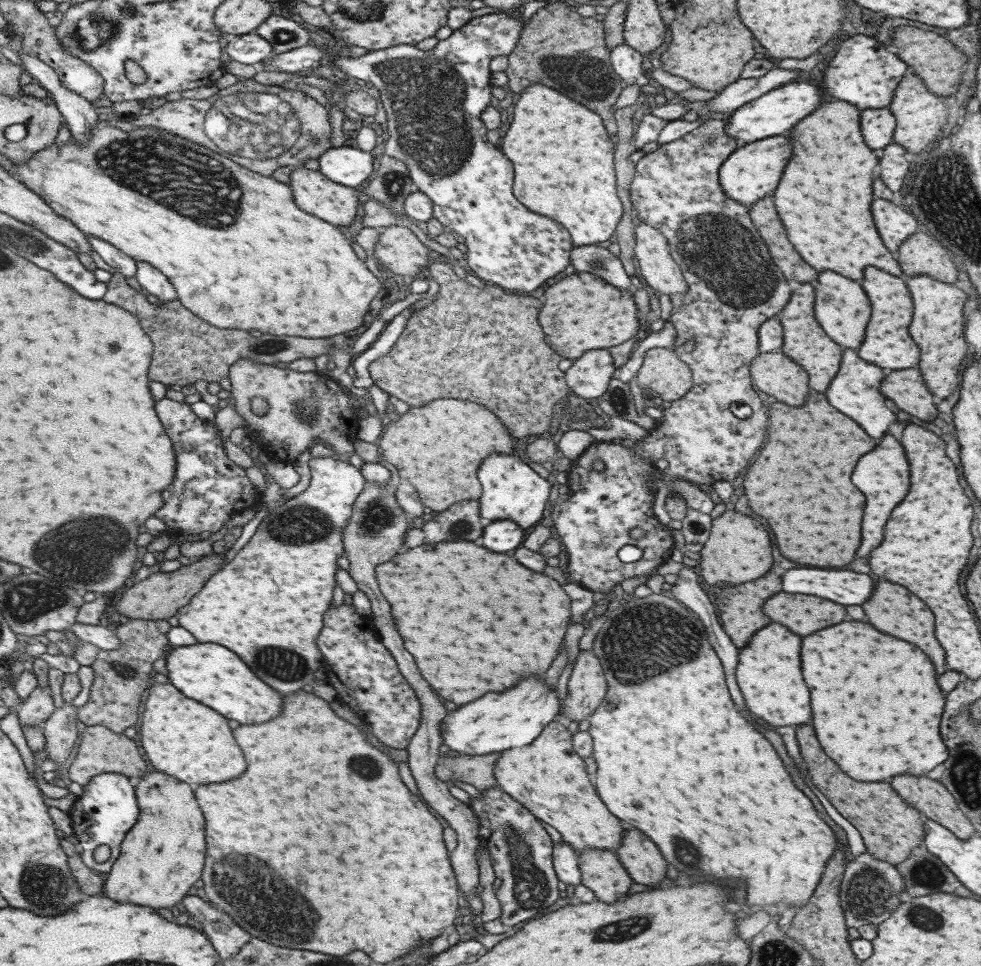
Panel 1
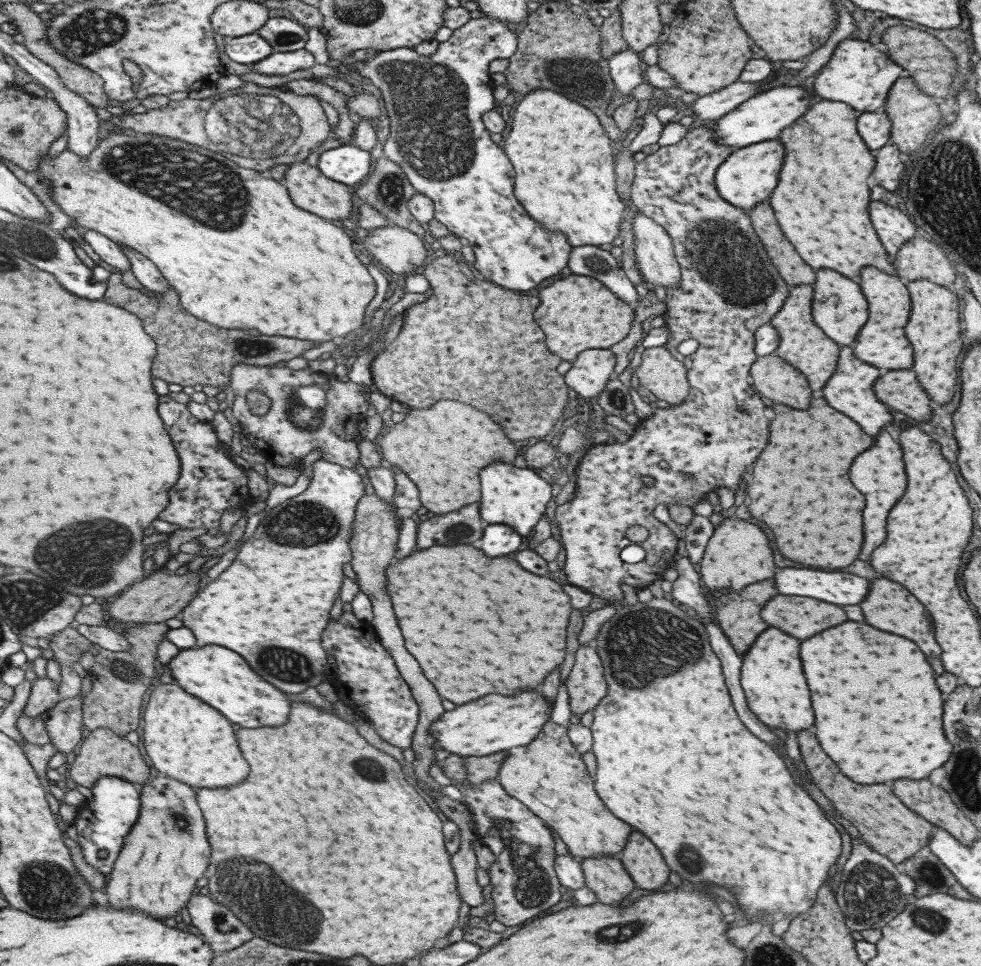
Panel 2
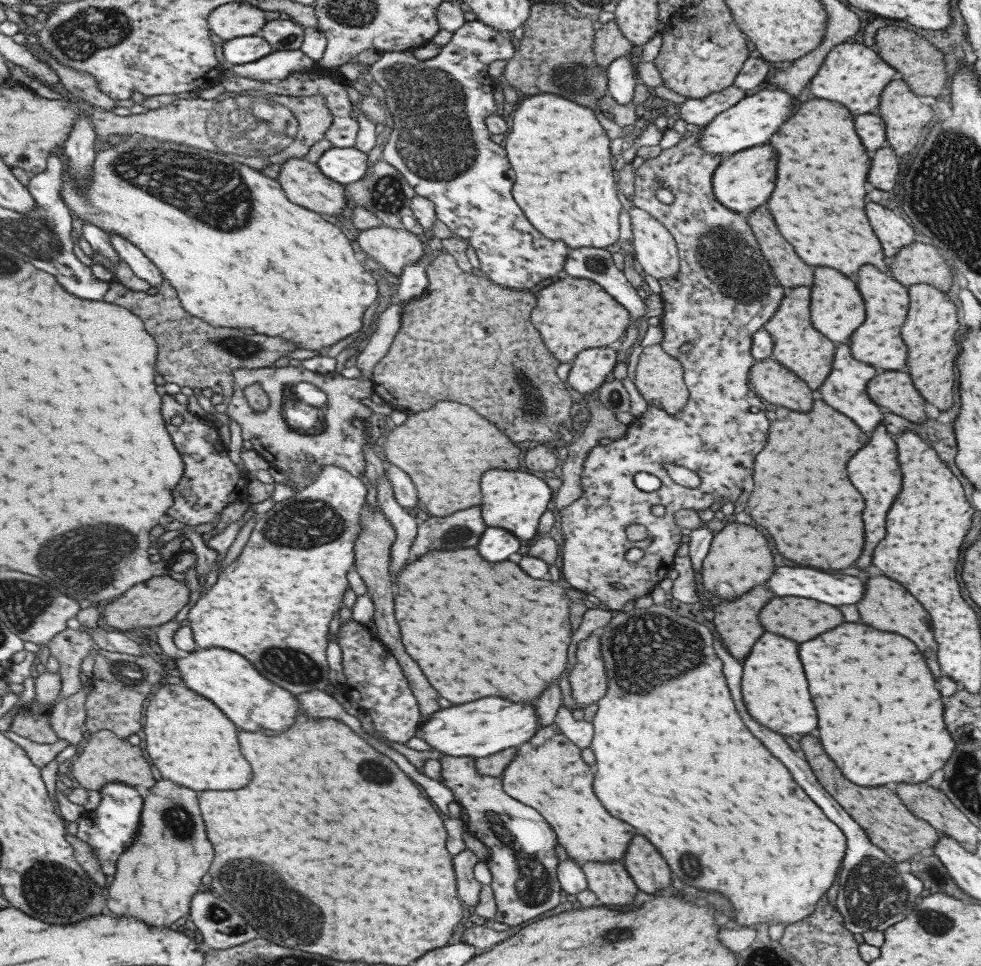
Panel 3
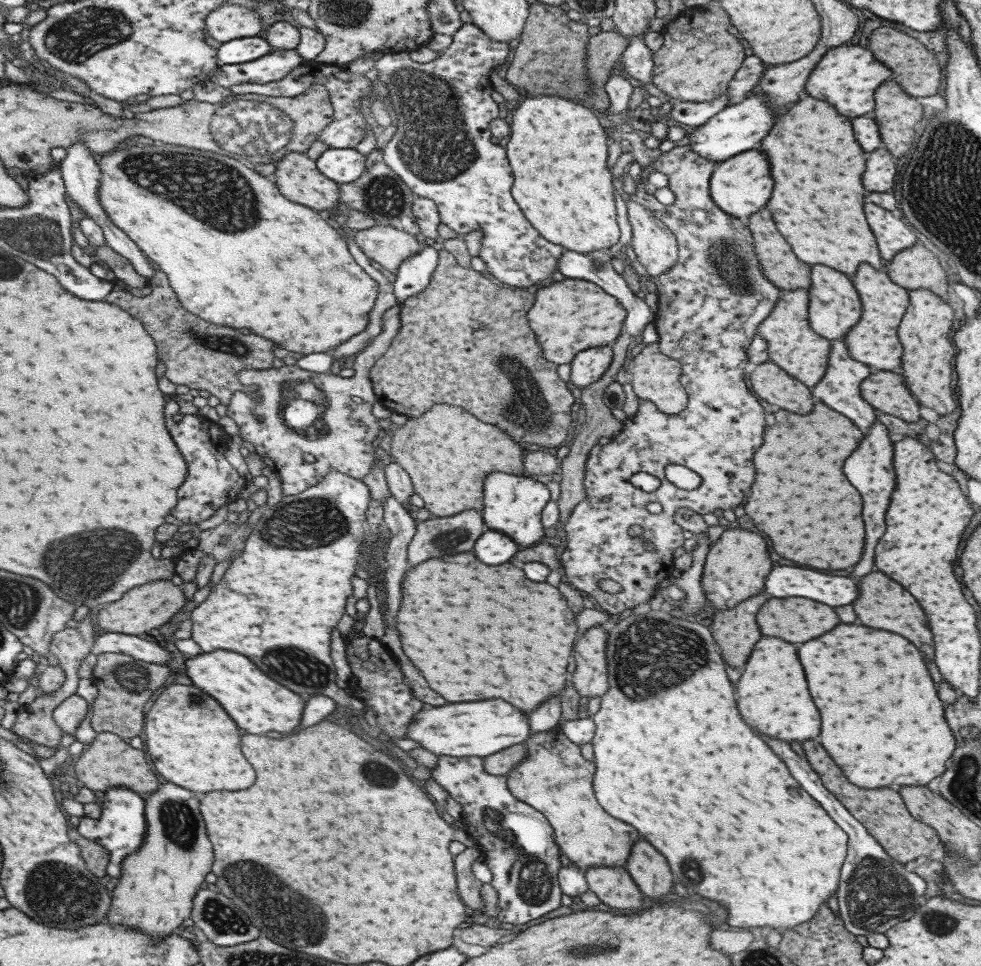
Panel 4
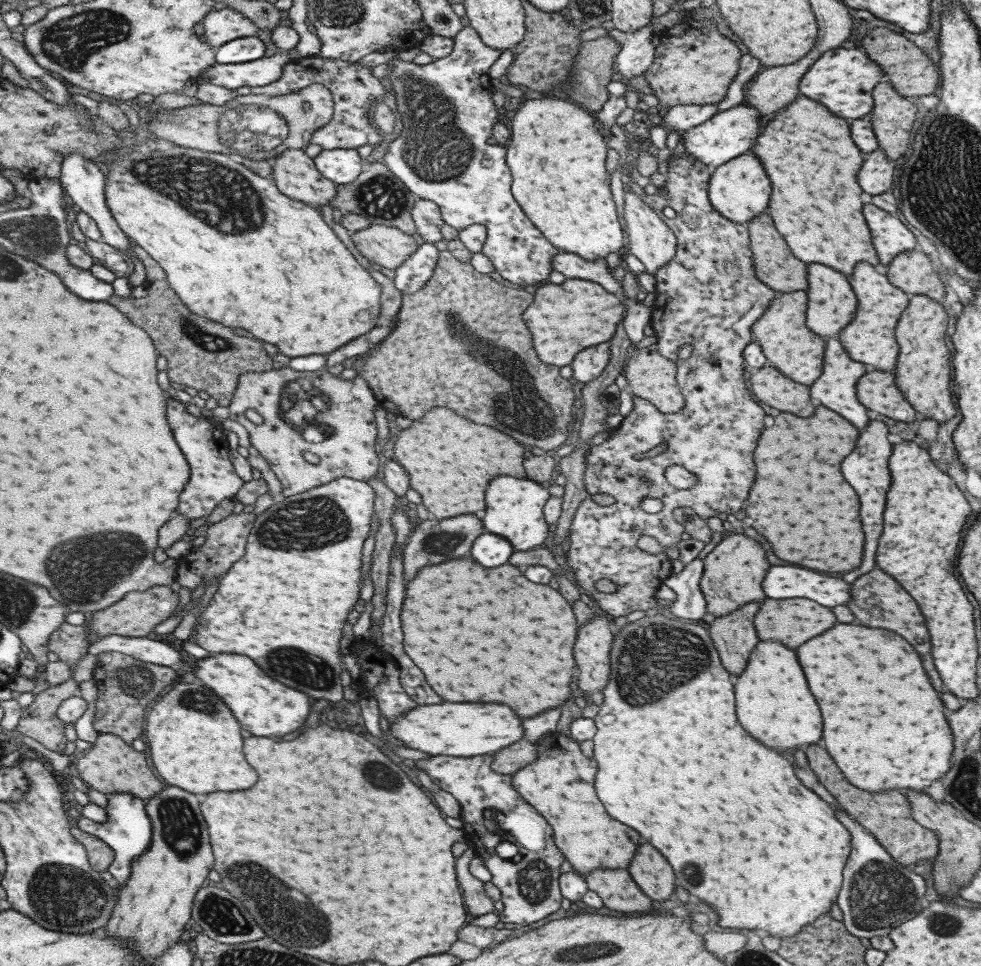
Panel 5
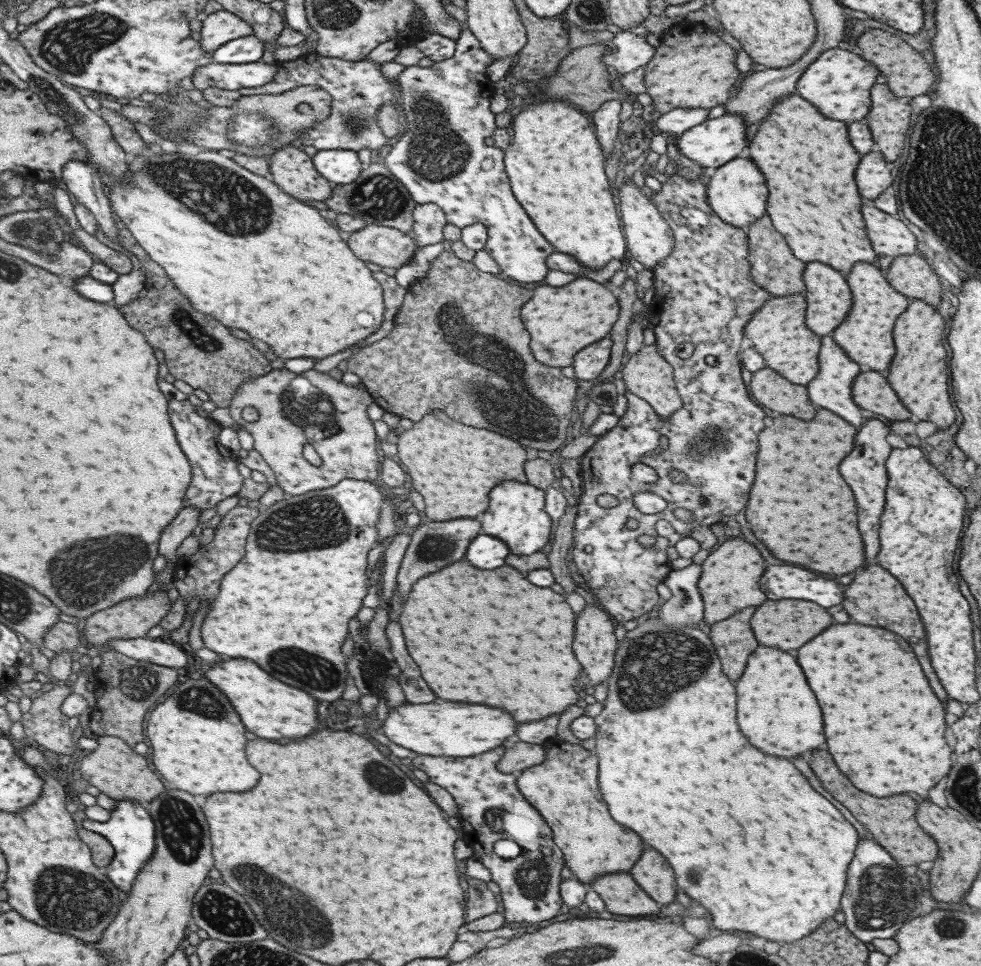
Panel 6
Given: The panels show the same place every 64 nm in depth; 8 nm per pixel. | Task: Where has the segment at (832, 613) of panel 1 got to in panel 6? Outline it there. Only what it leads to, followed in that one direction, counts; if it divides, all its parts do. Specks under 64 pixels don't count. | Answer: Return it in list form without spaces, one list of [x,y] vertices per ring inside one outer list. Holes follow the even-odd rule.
[[[765,600],[759,608],[755,608],[749,624],[759,646],[779,648],[783,652],[789,652],[797,650],[807,640],[823,632],[831,624],[831,618],[823,608],[805,600]]]

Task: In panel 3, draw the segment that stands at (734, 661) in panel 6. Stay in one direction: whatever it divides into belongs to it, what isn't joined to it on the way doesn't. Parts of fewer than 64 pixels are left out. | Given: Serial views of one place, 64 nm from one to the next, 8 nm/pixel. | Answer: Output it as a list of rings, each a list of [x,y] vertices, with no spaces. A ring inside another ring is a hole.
[[[757,586],[751,592],[735,598],[731,602],[716,604],[711,610],[713,615],[713,630],[723,642],[725,650],[741,664],[755,640],[763,634],[763,628],[757,622],[759,608],[771,600],[773,594],[765,586]]]

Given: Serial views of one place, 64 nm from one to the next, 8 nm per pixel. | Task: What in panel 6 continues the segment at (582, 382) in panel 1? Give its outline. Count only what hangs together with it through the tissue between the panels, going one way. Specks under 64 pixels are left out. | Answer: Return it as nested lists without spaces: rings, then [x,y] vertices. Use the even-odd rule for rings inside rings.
[[[603,337],[587,348],[581,348],[574,354],[572,364],[574,378],[593,380],[601,374],[610,357],[611,339]]]

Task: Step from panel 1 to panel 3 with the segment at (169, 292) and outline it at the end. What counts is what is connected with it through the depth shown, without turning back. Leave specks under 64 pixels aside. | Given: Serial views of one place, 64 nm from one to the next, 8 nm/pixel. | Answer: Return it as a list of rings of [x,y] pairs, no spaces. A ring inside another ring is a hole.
[[[115,233],[107,234],[111,248],[115,250],[118,258],[127,263],[133,274],[145,280],[149,286],[159,288],[163,278],[158,268],[137,248],[123,236]]]

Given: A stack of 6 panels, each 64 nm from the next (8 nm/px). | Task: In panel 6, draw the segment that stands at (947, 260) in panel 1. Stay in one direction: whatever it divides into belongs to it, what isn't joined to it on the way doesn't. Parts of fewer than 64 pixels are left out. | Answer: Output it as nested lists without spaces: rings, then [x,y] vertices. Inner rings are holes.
[[[918,252],[893,258],[885,280],[908,300],[923,300],[935,307],[941,299],[943,286],[940,279],[926,257]]]

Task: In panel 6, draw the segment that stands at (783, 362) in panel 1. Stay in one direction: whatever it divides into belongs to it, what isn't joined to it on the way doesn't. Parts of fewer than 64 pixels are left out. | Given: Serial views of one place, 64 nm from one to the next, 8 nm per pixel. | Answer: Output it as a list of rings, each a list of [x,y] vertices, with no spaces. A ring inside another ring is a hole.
[[[762,368],[750,377],[751,399],[760,407],[779,414],[793,414],[799,420],[811,420],[815,408],[807,400],[805,386],[791,384],[771,368]]]

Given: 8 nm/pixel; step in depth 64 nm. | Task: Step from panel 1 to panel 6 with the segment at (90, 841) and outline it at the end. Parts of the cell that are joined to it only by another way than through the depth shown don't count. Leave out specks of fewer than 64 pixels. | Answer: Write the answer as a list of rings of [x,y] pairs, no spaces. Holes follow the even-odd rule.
[[[115,800],[115,808],[109,810],[107,821],[83,820],[81,827],[96,832],[111,843],[114,855],[109,864],[104,866],[106,878],[123,893],[129,893],[132,882],[138,876],[139,868],[151,858],[155,848],[155,827],[149,813],[135,800]]]

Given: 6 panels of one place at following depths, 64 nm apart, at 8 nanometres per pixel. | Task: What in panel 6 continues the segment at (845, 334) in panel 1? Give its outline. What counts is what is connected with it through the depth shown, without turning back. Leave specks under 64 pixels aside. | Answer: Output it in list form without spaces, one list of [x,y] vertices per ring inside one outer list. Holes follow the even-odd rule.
[[[809,262],[805,264],[805,270],[803,270],[803,284],[805,284],[805,294],[803,298],[807,300],[804,323],[805,326],[819,334],[819,336],[825,336],[829,334],[847,314],[849,306],[851,306],[851,294],[849,294],[849,288],[843,280],[843,276],[829,268],[827,264],[819,264],[819,262]]]

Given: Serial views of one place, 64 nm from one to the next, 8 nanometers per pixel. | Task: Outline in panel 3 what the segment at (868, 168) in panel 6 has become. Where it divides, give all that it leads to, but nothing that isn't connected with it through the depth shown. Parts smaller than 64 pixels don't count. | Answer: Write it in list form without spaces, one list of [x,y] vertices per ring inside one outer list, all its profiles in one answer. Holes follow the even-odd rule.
[[[879,148],[873,152],[869,160],[869,172],[867,172],[867,182],[873,188],[879,190],[889,190],[895,184],[895,176],[899,172],[900,159],[895,156],[893,148]]]

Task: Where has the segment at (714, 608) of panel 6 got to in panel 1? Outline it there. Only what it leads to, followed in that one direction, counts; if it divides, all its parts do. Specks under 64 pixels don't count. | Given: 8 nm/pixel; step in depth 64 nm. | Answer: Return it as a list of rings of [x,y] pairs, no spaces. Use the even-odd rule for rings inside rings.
[[[727,508],[711,520],[711,529],[707,540],[699,550],[700,562],[694,565],[697,574],[711,586],[737,586],[743,582],[751,582],[763,576],[771,568],[771,546],[767,532],[755,520],[741,516]]]

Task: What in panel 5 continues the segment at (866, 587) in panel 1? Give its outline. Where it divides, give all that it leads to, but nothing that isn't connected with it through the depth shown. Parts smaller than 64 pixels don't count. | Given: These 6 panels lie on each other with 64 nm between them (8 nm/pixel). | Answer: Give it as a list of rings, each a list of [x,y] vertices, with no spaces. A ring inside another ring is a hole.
[[[771,566],[761,588],[767,598],[807,598],[827,608],[849,600],[849,586],[843,580],[795,566]]]

